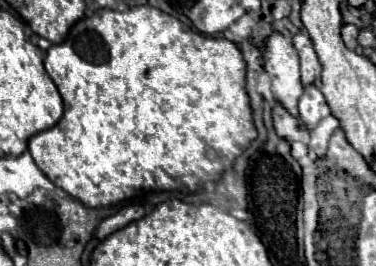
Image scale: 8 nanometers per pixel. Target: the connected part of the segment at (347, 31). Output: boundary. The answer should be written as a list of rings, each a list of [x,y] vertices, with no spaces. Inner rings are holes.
[[[344,24],[342,26],[342,38],[344,38],[346,48],[350,48],[350,50],[356,50],[358,48],[356,36],[358,36],[358,28],[356,26],[352,26],[352,24]]]

